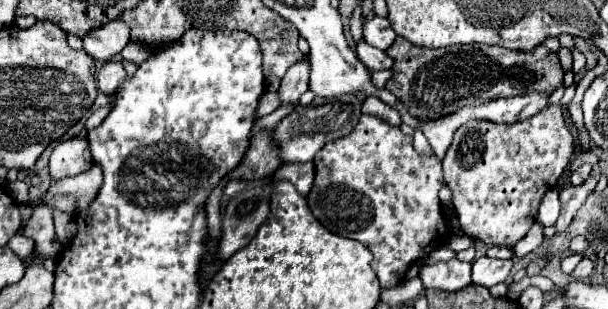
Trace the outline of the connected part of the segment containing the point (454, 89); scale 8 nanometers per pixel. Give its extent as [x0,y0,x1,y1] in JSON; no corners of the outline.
[363,16,563,122]

